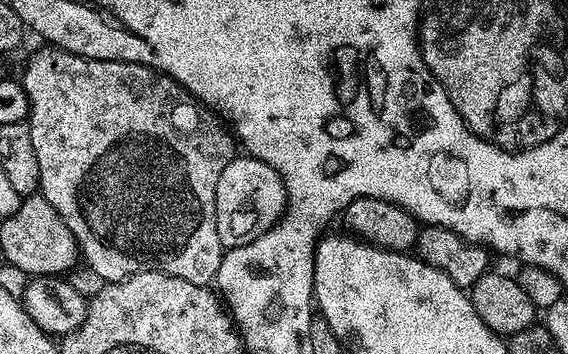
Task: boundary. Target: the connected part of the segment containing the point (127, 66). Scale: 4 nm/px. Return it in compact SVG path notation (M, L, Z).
M44 47L28 61L24 69L22 84L28 96L29 109L26 124L30 139L34 143L34 155L38 155L38 175L40 176L39 196L44 197L54 211L66 223L76 240L76 247L83 264L94 271L103 281L125 281L130 275L142 271L158 271L186 279L186 283L211 286L218 275L218 267L225 255L216 230L216 188L218 175L237 156L238 145L229 126L206 105L201 105L191 93L186 92L173 77L157 73L149 65L139 65L129 61L89 61L65 49Z

